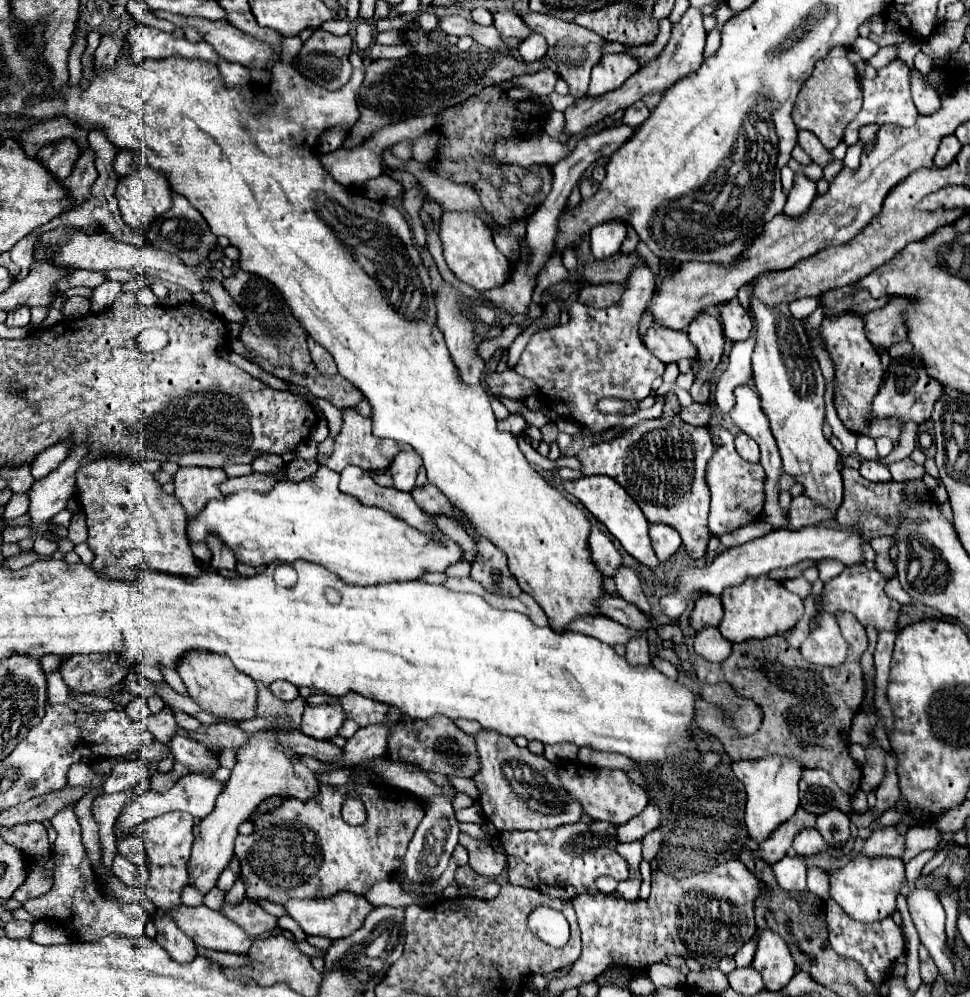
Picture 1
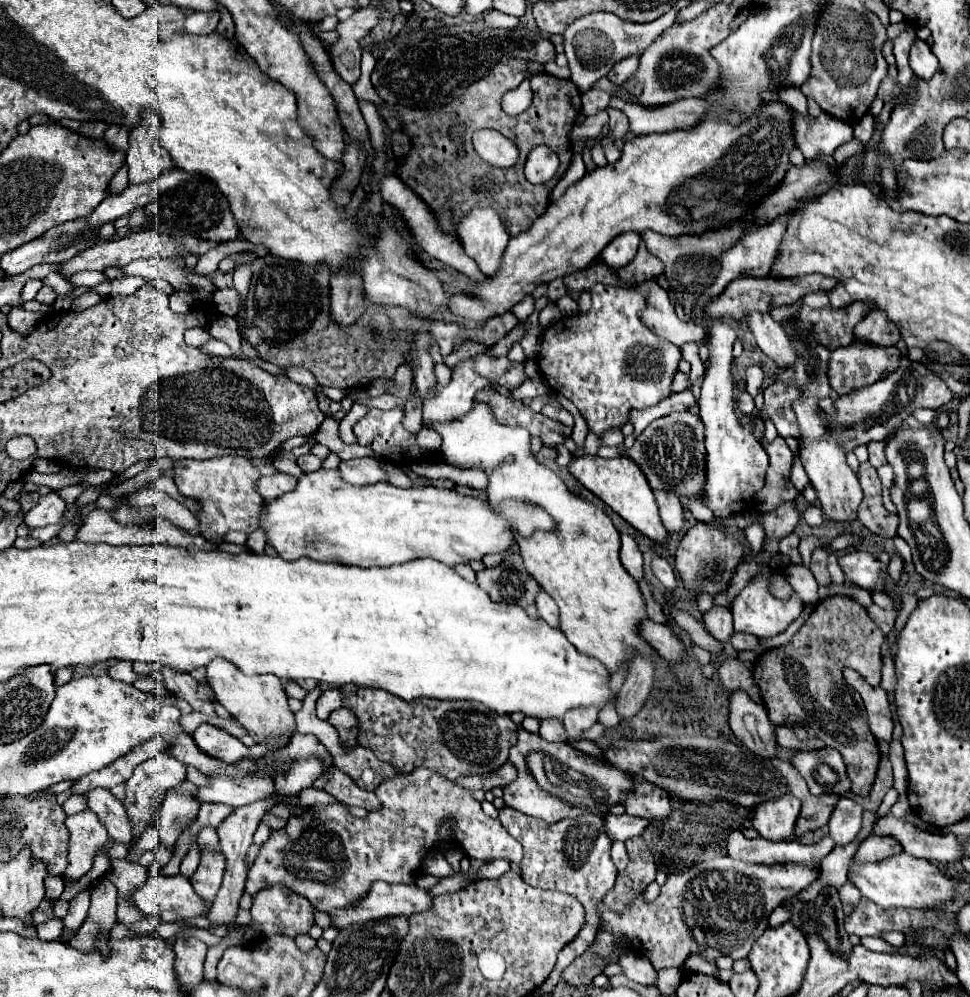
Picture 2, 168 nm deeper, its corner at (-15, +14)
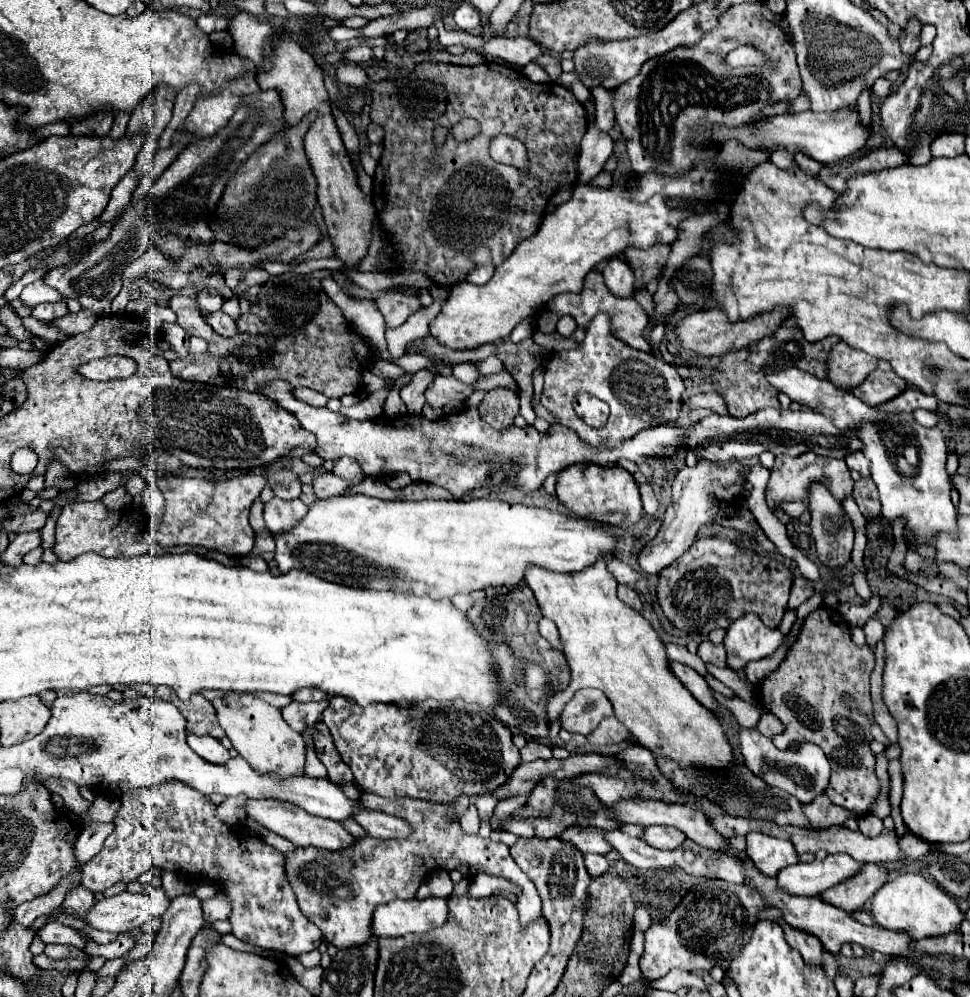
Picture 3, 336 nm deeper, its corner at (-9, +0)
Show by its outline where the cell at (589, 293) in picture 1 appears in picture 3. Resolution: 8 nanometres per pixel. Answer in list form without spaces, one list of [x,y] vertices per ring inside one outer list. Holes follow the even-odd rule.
[[[657,246],[657,248],[649,248],[645,252],[641,252],[639,248],[629,248],[629,252],[625,252],[631,270],[635,272],[635,290],[645,288],[651,280],[659,278],[663,264],[669,258],[669,250],[665,246]]]

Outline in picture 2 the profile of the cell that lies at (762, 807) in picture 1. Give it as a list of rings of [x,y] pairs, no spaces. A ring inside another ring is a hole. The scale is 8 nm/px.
[[[783,796],[775,802],[765,802],[755,808],[753,828],[761,838],[771,842],[785,842],[795,838],[795,822],[799,816],[801,802],[793,796]]]

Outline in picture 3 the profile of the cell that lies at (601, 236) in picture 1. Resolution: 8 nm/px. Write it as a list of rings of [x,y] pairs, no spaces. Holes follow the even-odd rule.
[[[623,258],[609,260],[607,266],[605,266],[605,270],[603,270],[603,276],[605,276],[607,288],[615,296],[629,298],[629,296],[635,294],[635,290],[633,290],[633,272],[631,272],[629,264]]]

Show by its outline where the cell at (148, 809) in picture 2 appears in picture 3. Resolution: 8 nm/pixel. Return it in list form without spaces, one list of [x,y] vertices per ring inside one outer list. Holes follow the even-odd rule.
[[[165,780],[155,786],[141,786],[135,788],[127,794],[121,796],[121,808],[113,820],[115,830],[107,836],[103,850],[93,856],[85,868],[83,868],[83,878],[81,884],[91,890],[91,892],[105,892],[109,886],[115,882],[133,882],[139,878],[141,872],[149,870],[151,866],[171,870],[179,876],[189,876],[197,874],[203,876],[215,884],[225,884],[223,888],[231,902],[233,902],[233,912],[231,912],[231,924],[233,924],[233,934],[249,942],[253,946],[265,948],[265,950],[277,950],[285,952],[291,956],[299,956],[305,952],[315,950],[323,936],[321,930],[309,924],[309,920],[303,916],[303,912],[297,908],[297,900],[293,896],[293,890],[289,884],[285,884],[285,868],[283,868],[283,854],[265,844],[263,840],[247,840],[245,832],[233,832],[231,826],[221,822],[215,816],[215,806],[209,804],[207,796],[201,792],[189,788],[187,784],[181,784],[177,780]]]

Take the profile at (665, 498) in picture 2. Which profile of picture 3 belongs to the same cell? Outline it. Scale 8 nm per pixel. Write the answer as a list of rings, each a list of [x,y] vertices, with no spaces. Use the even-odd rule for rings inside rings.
[[[641,484],[639,490],[641,490],[641,500],[643,500],[643,510],[645,510],[645,514],[649,514],[649,516],[655,518],[655,516],[657,516],[657,510],[659,510],[659,502],[657,502],[651,486],[649,486],[649,484]]]

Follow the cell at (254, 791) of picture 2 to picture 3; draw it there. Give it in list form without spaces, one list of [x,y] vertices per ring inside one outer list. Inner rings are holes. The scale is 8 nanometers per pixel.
[[[247,800],[245,802],[245,814],[259,822],[263,828],[287,838],[295,846],[315,846],[315,848],[325,848],[325,850],[341,850],[353,844],[353,836],[345,832],[341,822],[337,820],[327,820],[313,816],[305,812],[303,808],[293,808],[293,804],[277,804],[275,800]]]

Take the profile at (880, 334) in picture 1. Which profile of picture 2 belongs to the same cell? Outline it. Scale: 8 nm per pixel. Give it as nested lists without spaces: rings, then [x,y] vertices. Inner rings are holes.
[[[871,310],[865,314],[865,318],[855,326],[855,340],[875,346],[895,346],[897,340],[901,340],[899,328],[893,326],[887,316],[881,310]]]

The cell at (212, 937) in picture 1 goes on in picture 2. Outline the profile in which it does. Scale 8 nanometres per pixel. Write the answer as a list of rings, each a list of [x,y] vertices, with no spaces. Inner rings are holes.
[[[157,874],[147,878],[141,888],[131,892],[129,902],[135,904],[143,914],[151,916],[171,910],[177,912],[179,918],[199,918],[209,912],[209,906],[203,904],[203,900],[195,894],[189,878],[183,874]]]

